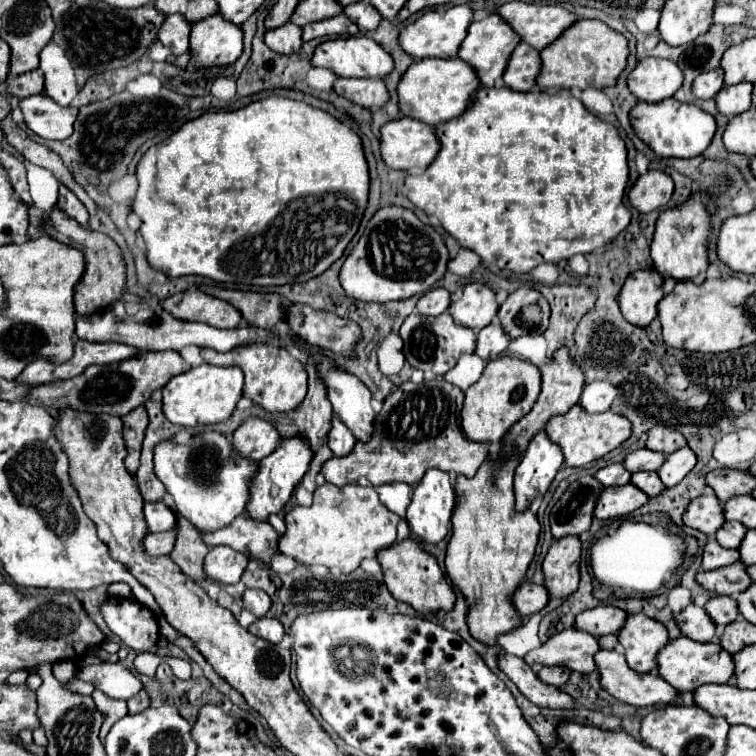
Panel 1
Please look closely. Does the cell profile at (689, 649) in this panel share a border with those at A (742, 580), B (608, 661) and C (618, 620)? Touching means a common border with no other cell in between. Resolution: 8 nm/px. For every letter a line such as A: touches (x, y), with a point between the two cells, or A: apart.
A: apart
B: touches (668, 682)
C: apart

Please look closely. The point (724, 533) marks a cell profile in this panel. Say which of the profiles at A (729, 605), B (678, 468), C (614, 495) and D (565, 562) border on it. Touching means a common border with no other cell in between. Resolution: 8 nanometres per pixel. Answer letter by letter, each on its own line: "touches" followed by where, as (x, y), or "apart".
A: apart
B: apart
C: apart
D: apart

